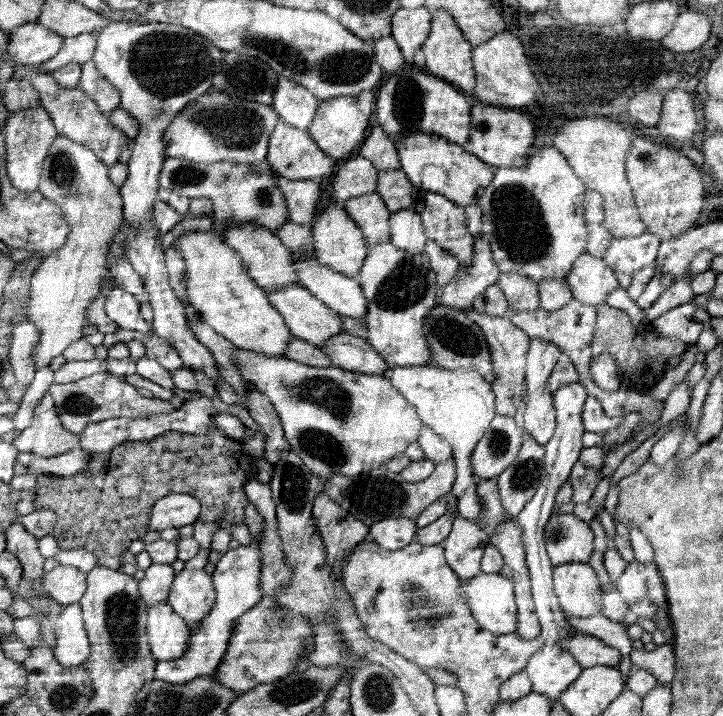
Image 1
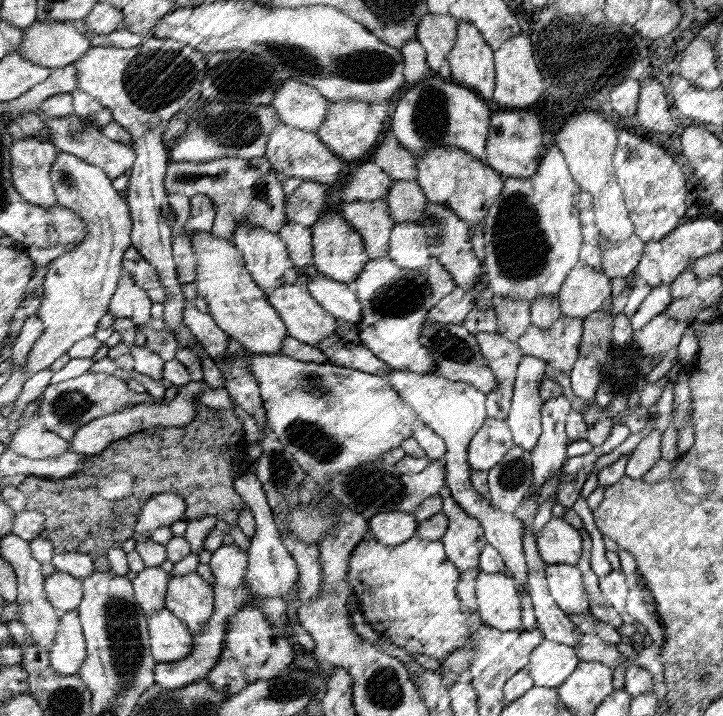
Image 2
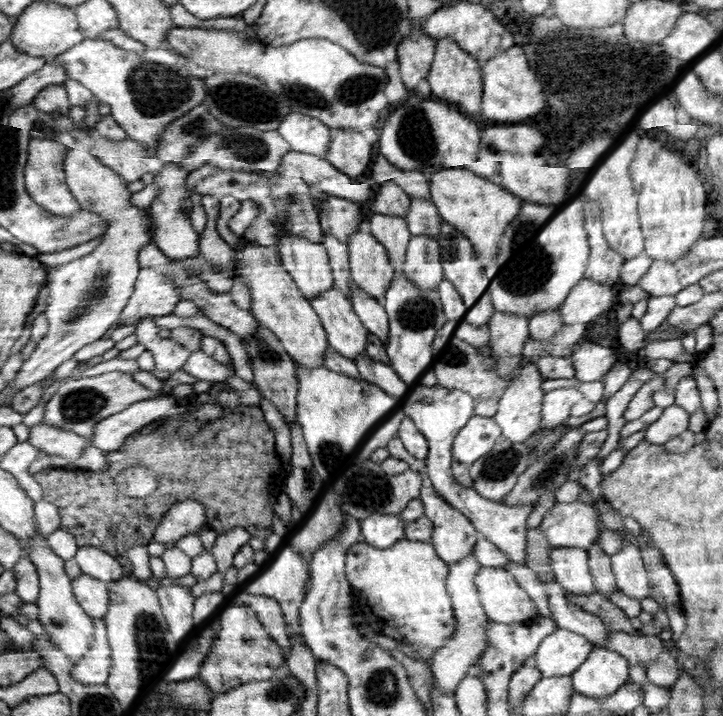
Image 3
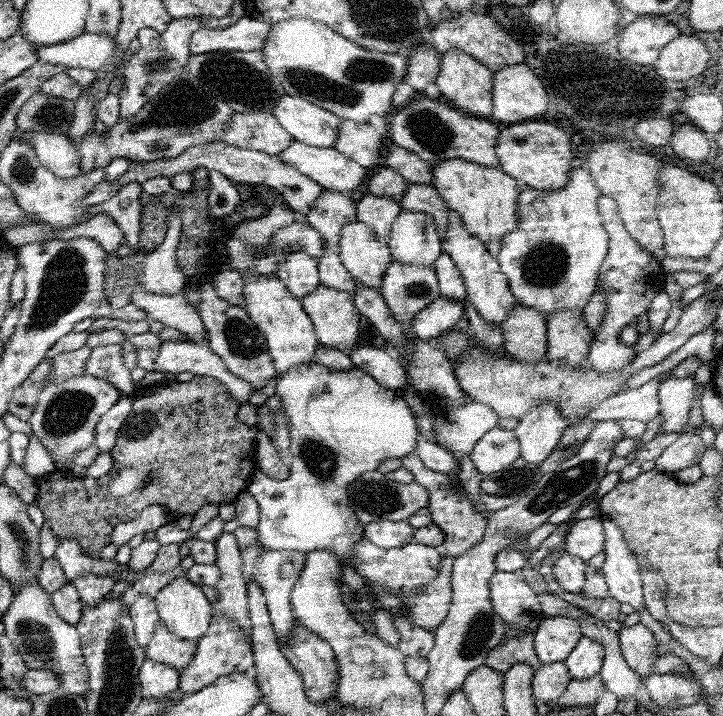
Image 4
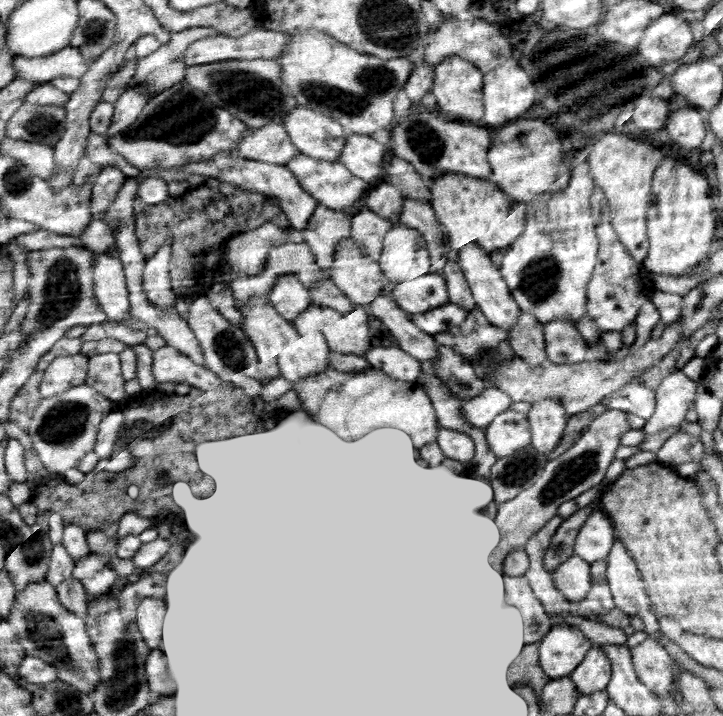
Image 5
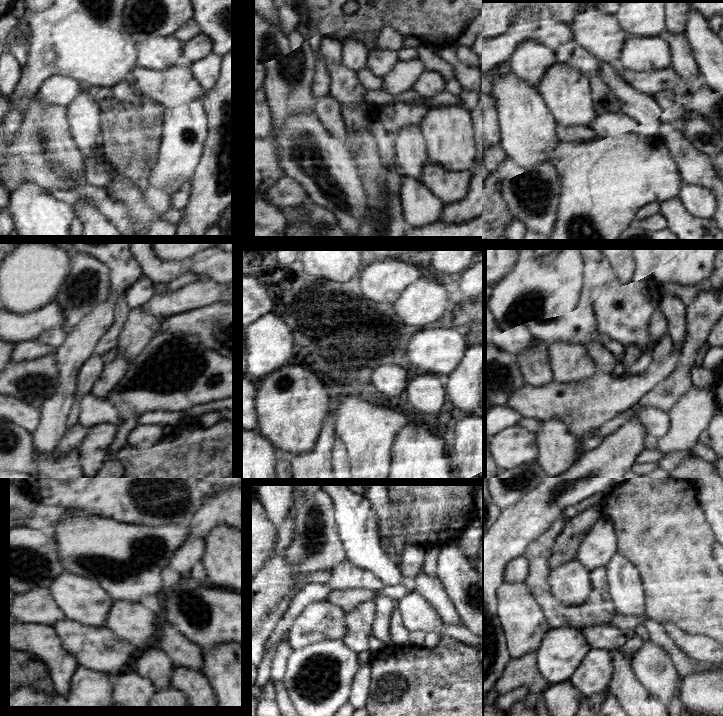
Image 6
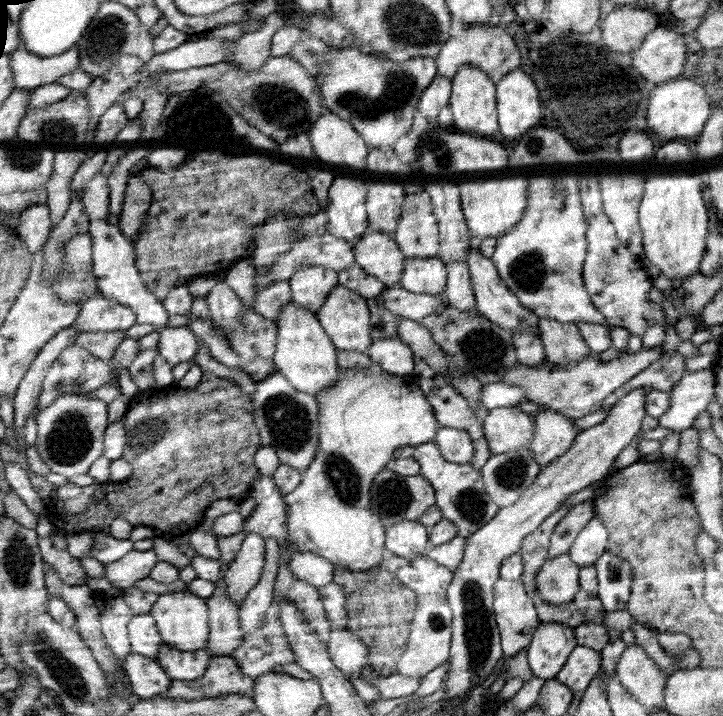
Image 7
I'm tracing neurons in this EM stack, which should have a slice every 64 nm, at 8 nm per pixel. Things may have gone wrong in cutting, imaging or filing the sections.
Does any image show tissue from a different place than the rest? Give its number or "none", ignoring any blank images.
none

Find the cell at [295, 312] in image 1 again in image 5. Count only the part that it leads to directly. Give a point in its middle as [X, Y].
[346, 325]

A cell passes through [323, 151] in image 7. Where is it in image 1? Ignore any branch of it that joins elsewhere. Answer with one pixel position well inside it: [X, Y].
[296, 106]

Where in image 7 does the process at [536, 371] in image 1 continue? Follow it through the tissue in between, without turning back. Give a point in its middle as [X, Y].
[556, 434]

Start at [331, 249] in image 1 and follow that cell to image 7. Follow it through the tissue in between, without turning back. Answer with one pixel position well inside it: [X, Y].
[382, 256]

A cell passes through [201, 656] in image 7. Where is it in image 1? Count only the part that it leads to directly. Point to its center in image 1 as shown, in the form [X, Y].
[169, 634]

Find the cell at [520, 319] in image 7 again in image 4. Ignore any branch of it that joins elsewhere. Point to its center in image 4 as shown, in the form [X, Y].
[487, 287]

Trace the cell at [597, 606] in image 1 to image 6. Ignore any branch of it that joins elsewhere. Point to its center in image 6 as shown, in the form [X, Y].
[570, 582]

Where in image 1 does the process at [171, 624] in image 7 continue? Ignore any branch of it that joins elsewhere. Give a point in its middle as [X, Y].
[193, 597]

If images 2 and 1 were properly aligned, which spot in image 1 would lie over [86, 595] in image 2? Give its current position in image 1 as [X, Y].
[90, 591]

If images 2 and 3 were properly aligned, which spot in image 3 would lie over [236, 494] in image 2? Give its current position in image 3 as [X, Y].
[265, 510]

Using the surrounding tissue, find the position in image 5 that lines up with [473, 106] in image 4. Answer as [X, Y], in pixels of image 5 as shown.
[463, 107]

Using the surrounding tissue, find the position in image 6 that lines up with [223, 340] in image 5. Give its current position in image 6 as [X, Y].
[469, 591]

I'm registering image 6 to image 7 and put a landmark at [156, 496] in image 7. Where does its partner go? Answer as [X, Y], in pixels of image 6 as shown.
[423, 4]

